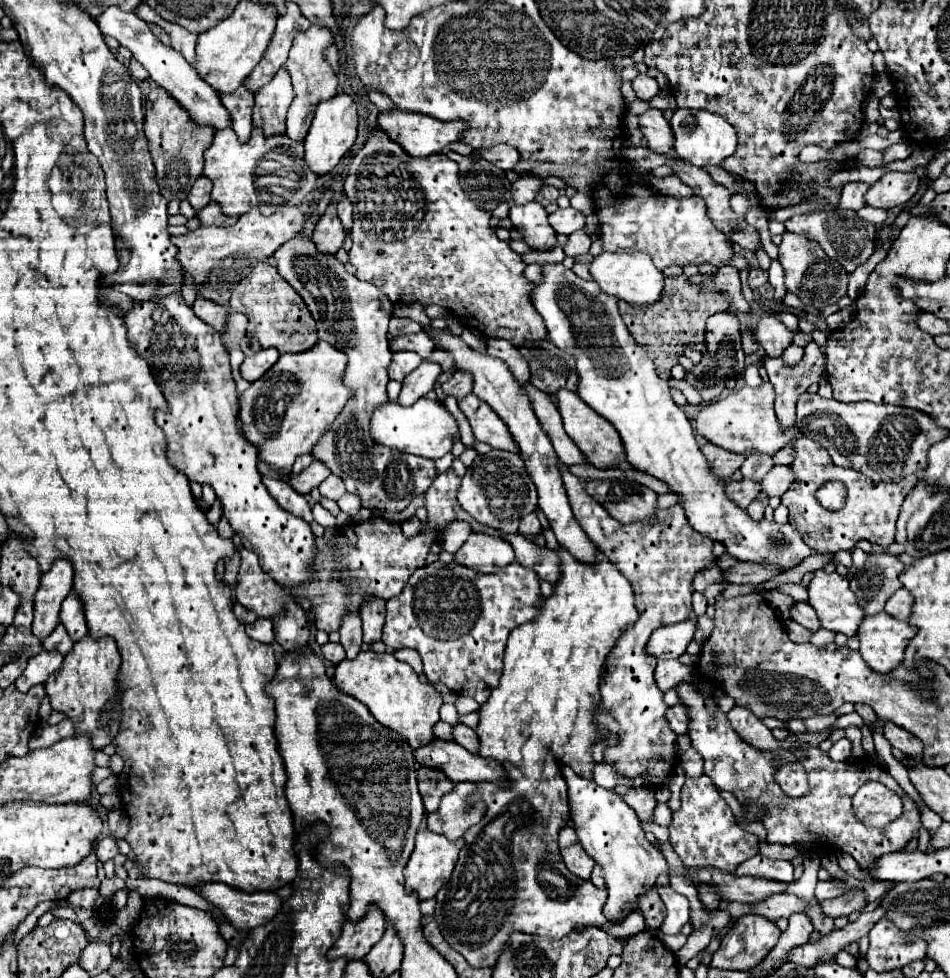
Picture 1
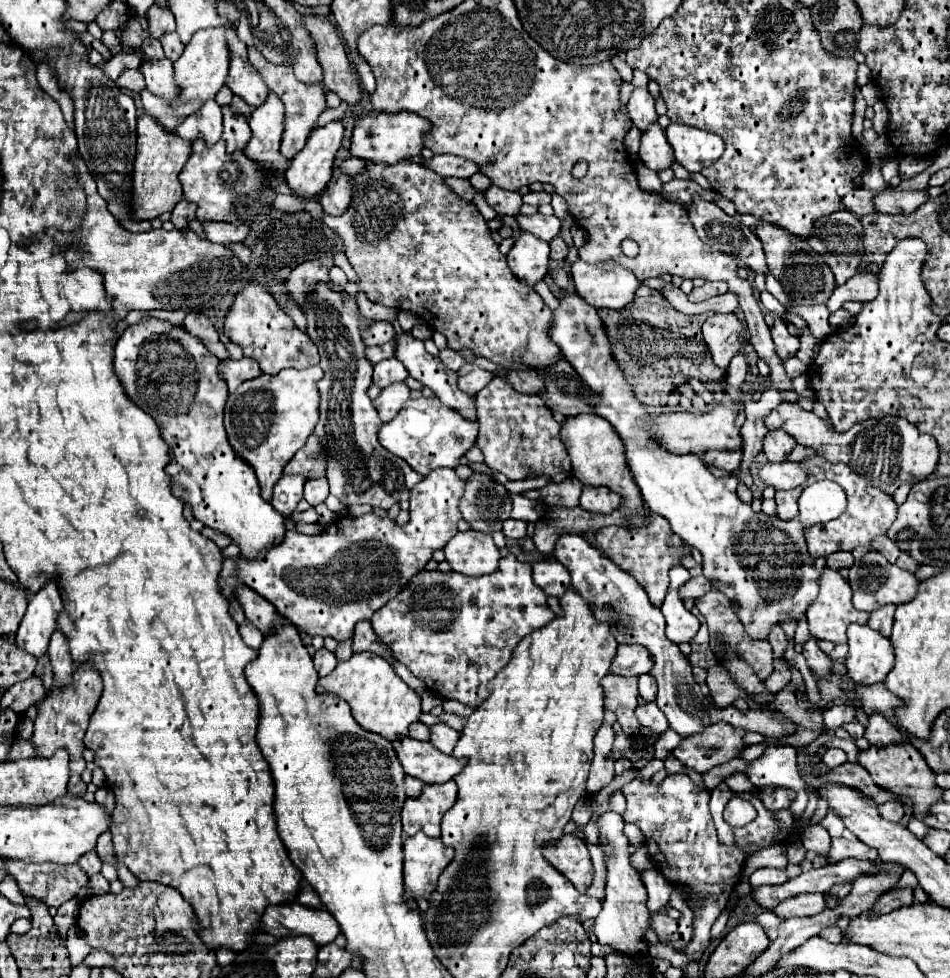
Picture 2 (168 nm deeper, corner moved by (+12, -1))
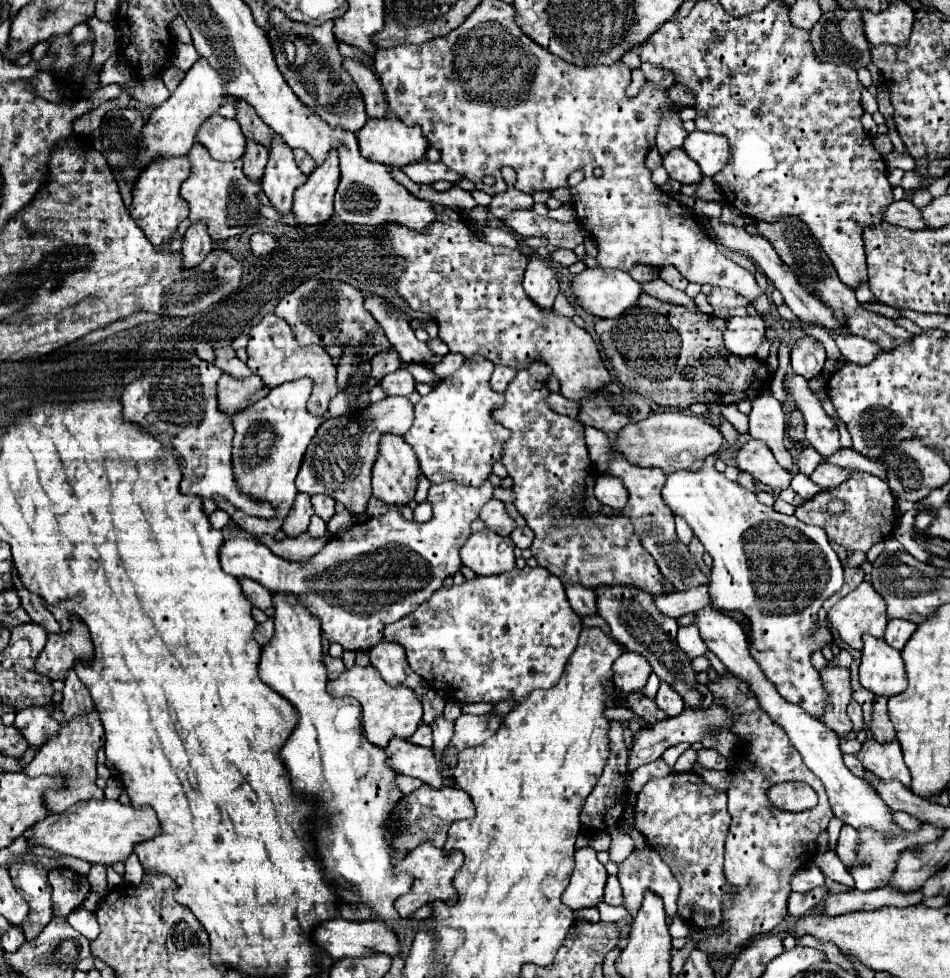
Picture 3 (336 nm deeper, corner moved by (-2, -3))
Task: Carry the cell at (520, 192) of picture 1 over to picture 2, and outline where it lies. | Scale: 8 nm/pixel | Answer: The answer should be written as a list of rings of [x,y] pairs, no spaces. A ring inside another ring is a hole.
[[[490,186],[486,190],[486,202],[498,212],[498,214],[510,214],[516,216],[522,206],[522,196],[518,192],[502,190],[498,186]]]

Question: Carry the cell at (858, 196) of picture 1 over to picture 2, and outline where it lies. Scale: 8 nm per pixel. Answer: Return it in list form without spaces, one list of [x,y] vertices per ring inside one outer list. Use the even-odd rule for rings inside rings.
[[[860,186],[860,188],[854,188],[852,192],[848,192],[848,194],[842,198],[842,204],[844,204],[850,212],[854,212],[858,218],[862,218],[862,216],[866,216],[866,214],[870,214],[870,212],[876,212],[876,208],[874,208],[874,204],[872,204],[872,196],[874,196],[872,190]]]

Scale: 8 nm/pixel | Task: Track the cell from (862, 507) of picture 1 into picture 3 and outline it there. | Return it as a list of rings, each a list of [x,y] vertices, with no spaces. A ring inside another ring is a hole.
[[[854,472],[844,486],[832,488],[828,492],[822,492],[804,504],[796,508],[796,518],[802,520],[804,524],[818,524],[820,528],[828,530],[830,542],[836,542],[848,550],[864,550],[868,552],[874,544],[882,542],[888,538],[894,530],[894,524],[898,520],[896,516],[896,498],[888,490],[888,484],[872,474],[866,472]],[[830,500],[842,500],[848,504],[848,510],[842,516],[830,516],[828,514],[828,504]]]

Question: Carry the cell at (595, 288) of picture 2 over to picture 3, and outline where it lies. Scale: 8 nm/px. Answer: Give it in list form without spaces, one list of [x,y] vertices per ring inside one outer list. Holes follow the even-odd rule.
[[[586,268],[572,280],[572,294],[578,300],[578,304],[596,318],[618,318],[624,310],[636,304],[636,298],[640,296],[640,284],[630,278],[628,272],[622,270],[610,270],[610,268],[598,268],[590,270]]]

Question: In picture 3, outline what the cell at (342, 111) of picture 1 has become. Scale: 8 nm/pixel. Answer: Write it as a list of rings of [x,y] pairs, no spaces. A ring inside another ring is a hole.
[[[332,150],[326,162],[314,168],[306,184],[300,186],[300,190],[296,190],[294,194],[292,214],[298,228],[316,226],[330,220],[330,216],[334,214],[334,192],[338,188],[338,180],[338,156],[336,150]]]

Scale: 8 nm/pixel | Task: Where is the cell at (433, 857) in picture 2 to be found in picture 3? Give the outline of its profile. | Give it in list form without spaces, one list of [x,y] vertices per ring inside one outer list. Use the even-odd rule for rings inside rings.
[[[430,842],[424,844],[424,846],[420,846],[420,848],[416,848],[416,850],[412,850],[412,852],[408,852],[408,854],[394,866],[394,868],[396,868],[396,870],[394,870],[396,874],[406,872],[406,874],[410,874],[410,876],[414,878],[412,890],[410,890],[408,894],[396,898],[396,902],[394,902],[394,908],[398,910],[398,914],[400,914],[402,918],[410,918],[420,906],[430,904],[430,902],[436,902],[436,900],[442,900],[442,902],[446,902],[446,904],[454,904],[454,902],[456,902],[456,890],[454,890],[454,886],[452,886],[452,880],[454,880],[456,872],[458,872],[460,866],[462,866],[462,858],[464,858],[464,856],[460,856],[460,852],[452,852],[450,856],[444,856],[444,850],[432,846]]]

